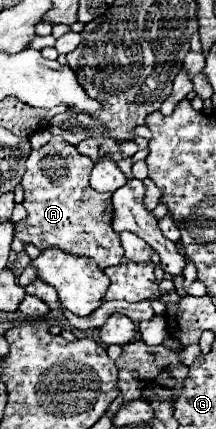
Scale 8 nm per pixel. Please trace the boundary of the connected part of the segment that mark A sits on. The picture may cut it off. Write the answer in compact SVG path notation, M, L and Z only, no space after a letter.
M52 137L44 147L30 153L26 159L26 173L22 177L24 187L24 209L28 217L16 223L16 239L22 243L32 243L38 249L44 247L70 247L74 255L86 255L96 259L100 269L110 265L120 265L124 251L120 247L120 233L112 229L112 193L98 193L90 187L90 171L92 159L78 153L78 149L66 143L62 137Z

